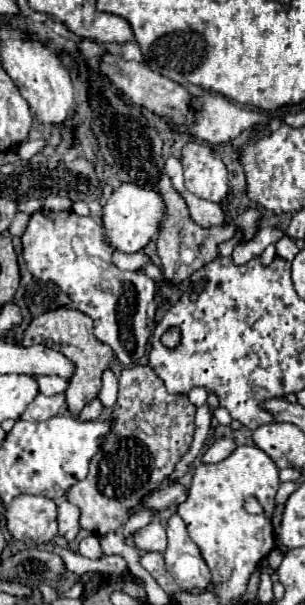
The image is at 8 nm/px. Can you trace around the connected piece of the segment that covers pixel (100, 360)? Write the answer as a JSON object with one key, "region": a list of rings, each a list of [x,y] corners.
{"region":[[[58,307],[54,311],[46,311],[32,319],[28,329],[24,331],[22,341],[24,345],[42,343],[42,345],[56,347],[60,353],[64,353],[66,357],[70,357],[70,361],[76,363],[74,377],[70,379],[70,385],[66,391],[66,403],[68,403],[70,413],[80,413],[82,407],[86,405],[86,397],[88,401],[98,397],[102,389],[102,373],[110,367],[110,361],[114,359],[114,351],[106,343],[100,343],[94,337],[92,319],[88,315],[84,315],[78,309],[70,309],[70,307]]]}

